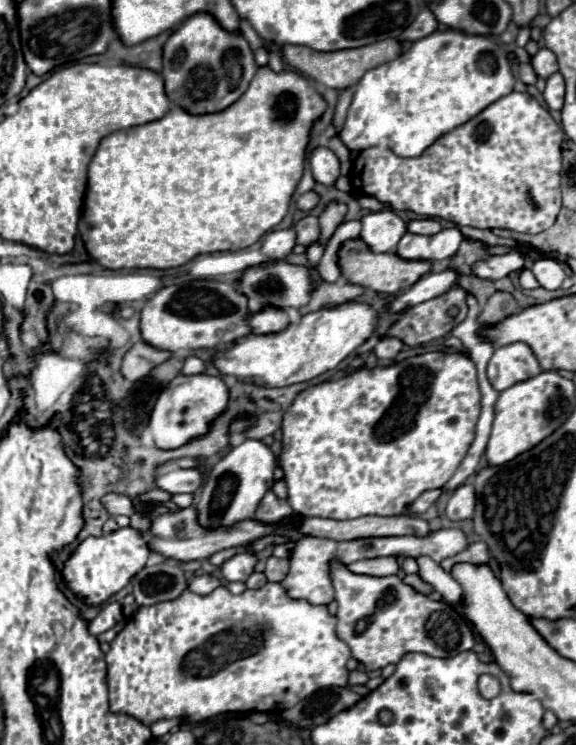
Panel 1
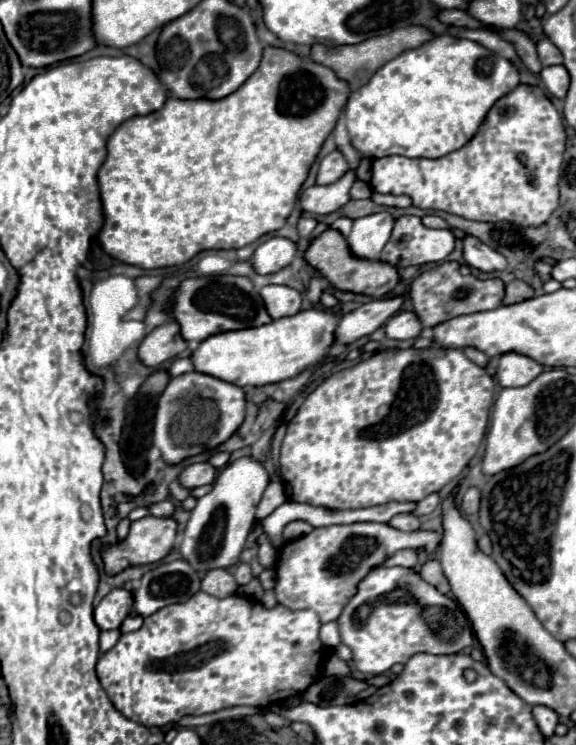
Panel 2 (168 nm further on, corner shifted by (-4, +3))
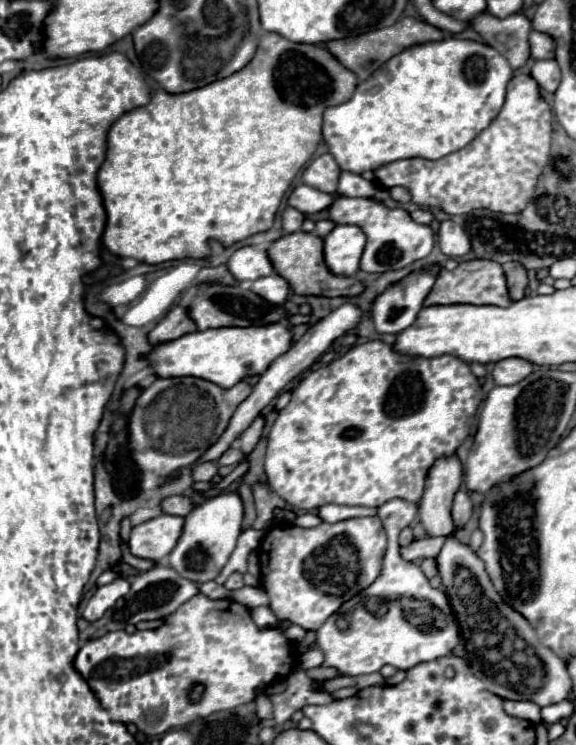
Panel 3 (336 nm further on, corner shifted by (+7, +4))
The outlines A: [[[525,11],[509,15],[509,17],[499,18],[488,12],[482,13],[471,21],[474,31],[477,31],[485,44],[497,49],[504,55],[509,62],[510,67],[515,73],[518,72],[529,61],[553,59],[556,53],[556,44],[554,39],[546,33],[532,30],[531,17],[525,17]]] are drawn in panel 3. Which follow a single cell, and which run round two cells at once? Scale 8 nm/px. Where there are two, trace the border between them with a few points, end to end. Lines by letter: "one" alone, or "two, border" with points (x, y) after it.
A: two, border (532, 30), (528, 34), (529, 57), (531, 60)

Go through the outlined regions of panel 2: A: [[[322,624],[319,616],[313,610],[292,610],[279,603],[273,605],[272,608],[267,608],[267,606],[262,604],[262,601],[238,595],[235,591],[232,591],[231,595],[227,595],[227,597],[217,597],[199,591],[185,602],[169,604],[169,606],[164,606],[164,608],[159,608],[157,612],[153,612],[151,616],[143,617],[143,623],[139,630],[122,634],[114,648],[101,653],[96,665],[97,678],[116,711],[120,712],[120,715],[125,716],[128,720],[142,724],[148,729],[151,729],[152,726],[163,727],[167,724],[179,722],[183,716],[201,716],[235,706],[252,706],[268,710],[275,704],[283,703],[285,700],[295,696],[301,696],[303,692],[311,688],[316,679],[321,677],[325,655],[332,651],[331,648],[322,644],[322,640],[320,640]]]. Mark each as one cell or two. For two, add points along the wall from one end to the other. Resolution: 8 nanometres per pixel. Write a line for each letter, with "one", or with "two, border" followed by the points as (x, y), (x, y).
A: one

